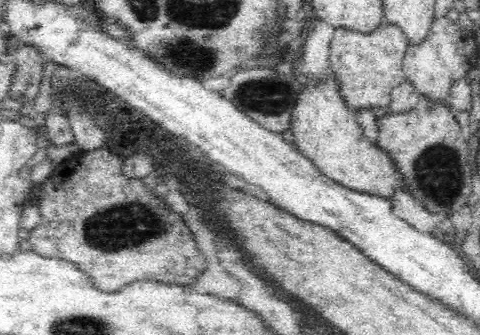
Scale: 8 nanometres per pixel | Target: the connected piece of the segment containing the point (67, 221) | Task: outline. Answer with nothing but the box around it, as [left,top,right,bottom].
[29,148,207,292]

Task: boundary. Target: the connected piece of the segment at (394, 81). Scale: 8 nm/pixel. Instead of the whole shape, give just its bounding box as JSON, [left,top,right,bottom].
[329,22,409,115]

